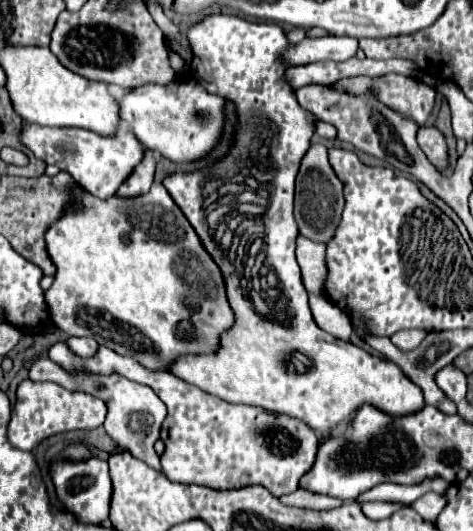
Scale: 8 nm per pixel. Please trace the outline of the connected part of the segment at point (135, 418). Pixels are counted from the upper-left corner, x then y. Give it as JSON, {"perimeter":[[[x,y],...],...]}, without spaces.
{"perimeter":[[[31,362],[29,378],[35,382],[49,380],[59,386],[65,386],[71,392],[85,392],[93,394],[95,398],[101,398],[107,406],[107,418],[103,424],[107,436],[111,436],[119,446],[127,448],[131,454],[143,454],[143,458],[151,458],[151,454],[155,454],[153,444],[159,438],[161,422],[165,420],[167,408],[149,386],[135,384],[123,376],[99,376],[99,374],[87,374],[83,382],[75,382],[75,378],[71,378],[71,374],[67,374],[63,368],[37,368],[37,362]]]}

